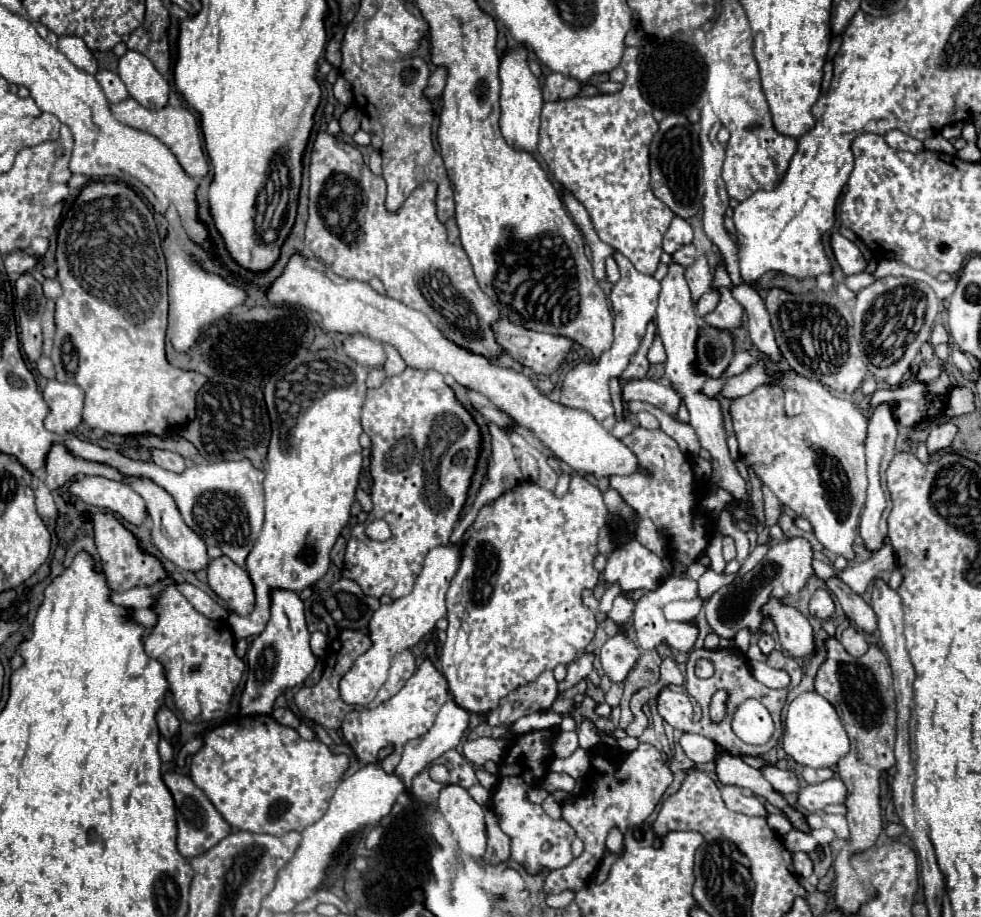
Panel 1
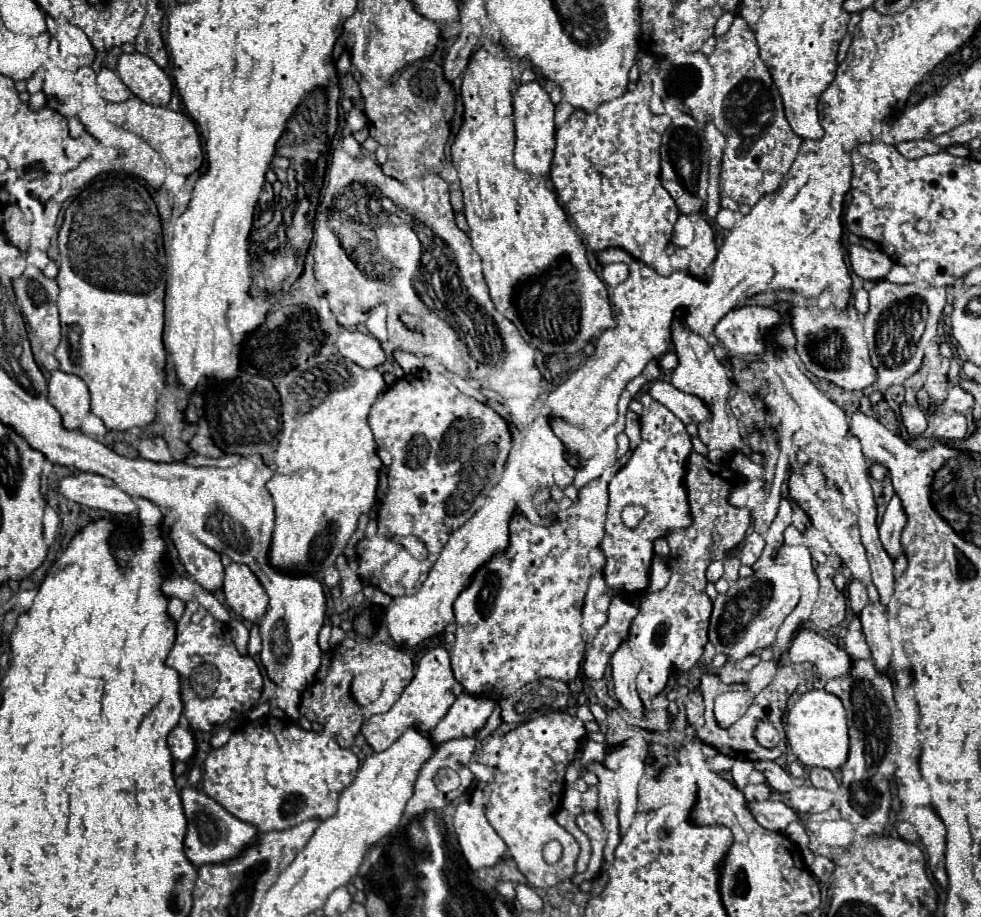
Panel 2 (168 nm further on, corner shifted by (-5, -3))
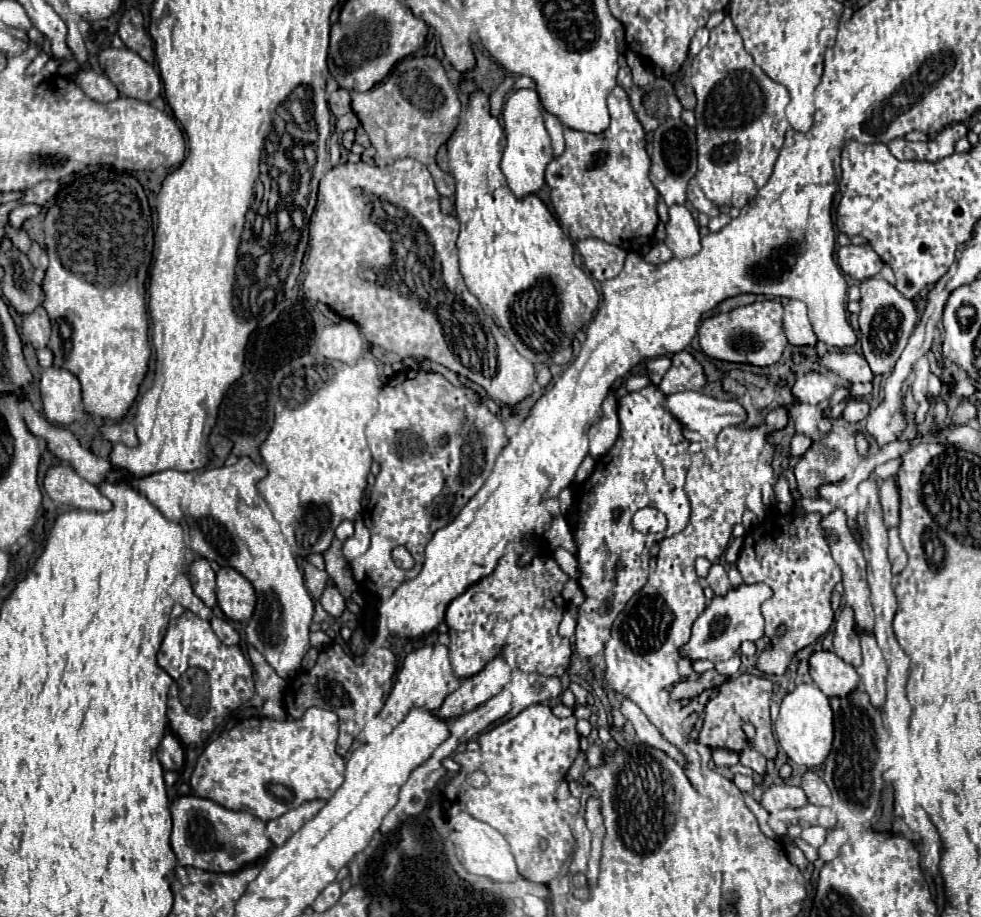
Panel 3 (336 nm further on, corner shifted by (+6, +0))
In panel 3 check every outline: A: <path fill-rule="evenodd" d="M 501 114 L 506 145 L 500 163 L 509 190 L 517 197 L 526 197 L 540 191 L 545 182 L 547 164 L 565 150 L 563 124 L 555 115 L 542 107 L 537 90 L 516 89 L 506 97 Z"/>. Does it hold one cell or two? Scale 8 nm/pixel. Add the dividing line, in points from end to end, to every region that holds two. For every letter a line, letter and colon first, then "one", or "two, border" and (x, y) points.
A: two, border (544, 110), (541, 114), (544, 127), (551, 142), (553, 156)

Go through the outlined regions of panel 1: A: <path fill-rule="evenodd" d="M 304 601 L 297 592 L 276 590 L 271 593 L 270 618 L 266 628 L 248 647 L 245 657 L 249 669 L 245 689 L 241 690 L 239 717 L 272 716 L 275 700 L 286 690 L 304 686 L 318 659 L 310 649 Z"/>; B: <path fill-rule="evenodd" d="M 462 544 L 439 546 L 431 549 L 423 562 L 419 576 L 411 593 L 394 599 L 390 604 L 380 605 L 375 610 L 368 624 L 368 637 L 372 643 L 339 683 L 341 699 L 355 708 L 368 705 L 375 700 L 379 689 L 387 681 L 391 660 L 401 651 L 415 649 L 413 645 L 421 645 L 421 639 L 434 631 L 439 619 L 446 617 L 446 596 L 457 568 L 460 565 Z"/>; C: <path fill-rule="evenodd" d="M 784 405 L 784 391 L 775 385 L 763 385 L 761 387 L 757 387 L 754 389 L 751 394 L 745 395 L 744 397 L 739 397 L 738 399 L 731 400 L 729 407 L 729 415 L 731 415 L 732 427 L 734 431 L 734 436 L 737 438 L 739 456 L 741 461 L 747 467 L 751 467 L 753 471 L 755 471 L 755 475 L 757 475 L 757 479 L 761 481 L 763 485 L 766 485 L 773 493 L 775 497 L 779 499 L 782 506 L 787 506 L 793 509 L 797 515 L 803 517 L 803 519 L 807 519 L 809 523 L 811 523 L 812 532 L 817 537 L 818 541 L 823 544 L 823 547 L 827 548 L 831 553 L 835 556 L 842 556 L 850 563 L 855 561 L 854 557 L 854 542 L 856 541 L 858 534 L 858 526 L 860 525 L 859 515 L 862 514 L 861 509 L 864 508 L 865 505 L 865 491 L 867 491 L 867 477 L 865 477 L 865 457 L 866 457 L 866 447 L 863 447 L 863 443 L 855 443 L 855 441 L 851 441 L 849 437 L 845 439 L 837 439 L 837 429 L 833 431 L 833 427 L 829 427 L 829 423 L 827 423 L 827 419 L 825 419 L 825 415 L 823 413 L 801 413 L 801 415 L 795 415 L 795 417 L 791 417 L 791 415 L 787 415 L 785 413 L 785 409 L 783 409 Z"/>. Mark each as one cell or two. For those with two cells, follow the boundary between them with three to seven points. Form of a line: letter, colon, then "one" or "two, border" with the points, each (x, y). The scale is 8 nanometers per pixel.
A: one
B: one
C: one

